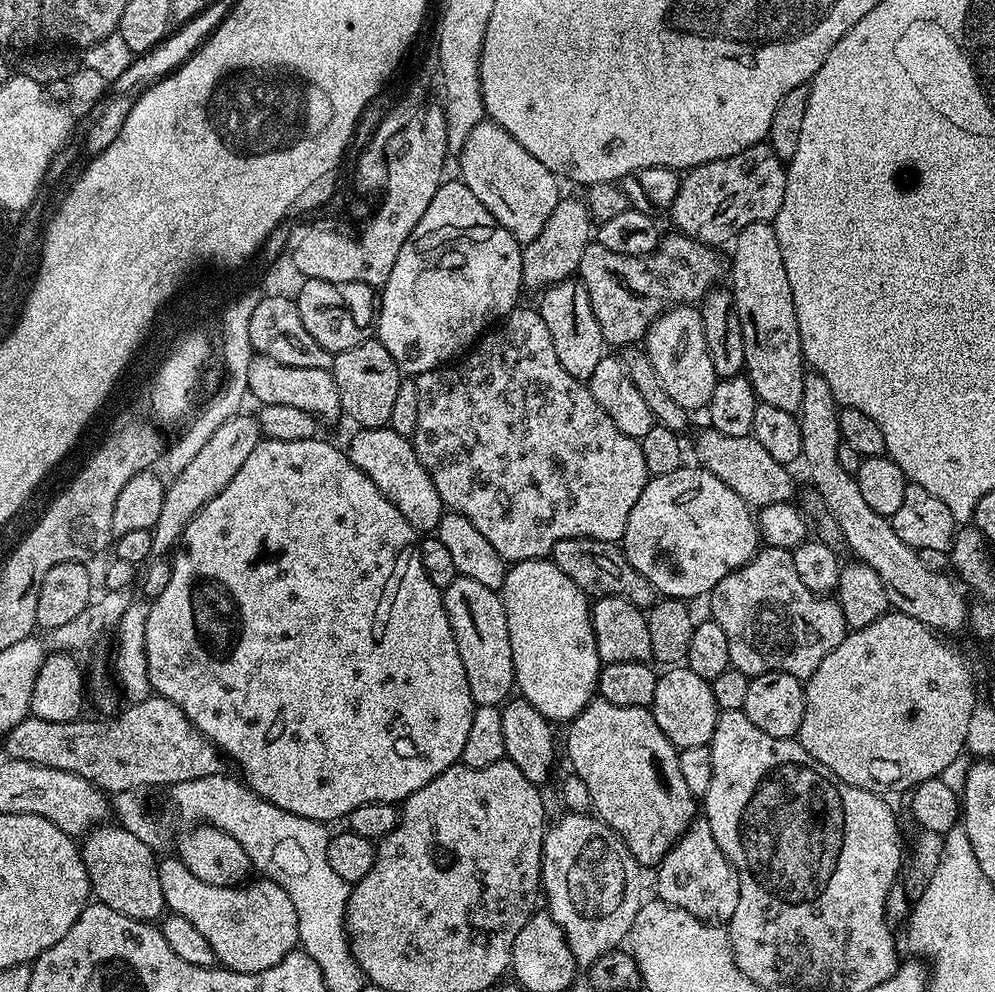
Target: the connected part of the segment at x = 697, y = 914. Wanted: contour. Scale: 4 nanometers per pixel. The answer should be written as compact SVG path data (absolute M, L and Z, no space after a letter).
M703 818L693 820L677 844L660 859L655 872L655 895L670 906L686 910L686 914L694 914L694 918L726 922L738 907L740 887L736 868L726 854L722 854L718 842L714 842L714 830L710 830L708 821Z

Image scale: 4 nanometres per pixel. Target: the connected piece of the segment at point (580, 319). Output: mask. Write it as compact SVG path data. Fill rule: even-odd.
M576 278L563 280L543 289L541 296L544 297L541 298L540 304L538 303L538 311L542 322L546 322L546 330L550 330L550 338L554 342L554 354L558 354L562 370L586 382L594 374L600 359L606 354L602 330L598 326L598 318L594 318L586 286Z

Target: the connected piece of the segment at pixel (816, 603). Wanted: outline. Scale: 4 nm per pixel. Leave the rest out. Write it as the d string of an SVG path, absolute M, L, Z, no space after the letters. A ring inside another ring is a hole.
M761 547L748 563L728 572L726 578L714 586L706 603L712 607L711 619L720 623L726 642L730 642L731 667L742 670L742 674L749 678L767 672L781 672L806 682L814 670L818 670L822 658L826 658L826 654L830 654L830 650L834 650L834 646L838 646L850 631L835 599L806 590L802 578L798 578L798 570L794 570L792 553L786 548Z

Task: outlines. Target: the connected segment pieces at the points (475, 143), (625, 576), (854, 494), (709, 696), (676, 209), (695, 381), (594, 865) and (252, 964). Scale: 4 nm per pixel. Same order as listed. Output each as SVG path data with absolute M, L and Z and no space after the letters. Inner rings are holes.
M484 119L481 124L470 130L470 138L466 138L466 146L458 154L460 160L459 179L490 210L496 223L513 235L523 246L534 242L546 226L546 218L554 214L554 206L562 198L561 181L526 146L518 146L514 138L500 124Z
M566 538L552 547L550 559L574 586L583 590L585 596L595 598L597 596L621 596L626 598L634 606L647 610L656 603L658 593L650 581L626 558L623 547L619 543L610 540L591 540L590 538Z
M815 370L804 373L802 382L802 406L798 413L802 430L802 464L808 467L811 487L815 488L826 504L826 509L838 522L839 529L849 543L850 553L855 559L864 561L882 578L882 586L886 586L886 598L895 611L906 614L910 618L918 618L927 628L937 634L944 632L965 631L969 617L969 605L964 596L952 585L953 577L946 576L943 571L928 568L916 549L906 546L898 534L894 534L891 519L882 514L874 514L870 505L858 491L855 475L848 472L838 462L838 446L840 438L840 413L830 385L822 374Z
M672 666L663 673L658 682L658 690L654 690L654 702L650 709L654 722L662 726L662 734L670 738L675 748L711 745L712 735L720 717L720 709L714 702L714 694L709 681L698 678L694 670L686 666Z
M761 142L734 154L730 158L718 158L714 162L706 162L697 168L689 168L683 173L680 189L670 209L672 224L681 236L689 236L703 244L713 246L727 245L735 241L736 235L746 226L754 222L772 222L782 206L782 198L786 194L785 161L780 160L768 142Z
M699 307L669 308L649 326L642 344L650 362L654 362L654 370L658 373L666 394L670 394L670 398L674 398L674 402L678 402L678 406L683 408L707 409L718 377L714 370L714 362L710 362L710 354L706 350L706 334L702 330Z
M565 811L556 821L547 825L544 849L540 863L542 892L546 897L546 911L561 927L574 954L577 965L588 970L596 959L615 952L627 941L628 931L642 903L640 896L641 865L630 854L622 838L599 816L587 812Z
M175 855L168 856L165 860L163 857L158 863L158 883L162 886L162 898L164 899L167 911L182 918L187 918L190 922L194 922L195 928L206 938L206 942L210 942L210 950L214 950L217 961L232 972L261 972L262 970L270 970L270 966L278 966L278 962L282 962L282 958L286 958L286 954L290 954L300 942L298 914L294 914L294 902L290 902L290 897L286 895L286 890L282 890L282 886L278 886L273 880L260 878L257 881L257 884L248 882L243 886L235 888L219 888L218 886L210 886L206 882L202 882L202 878L194 878L194 874L190 874L188 867Z

